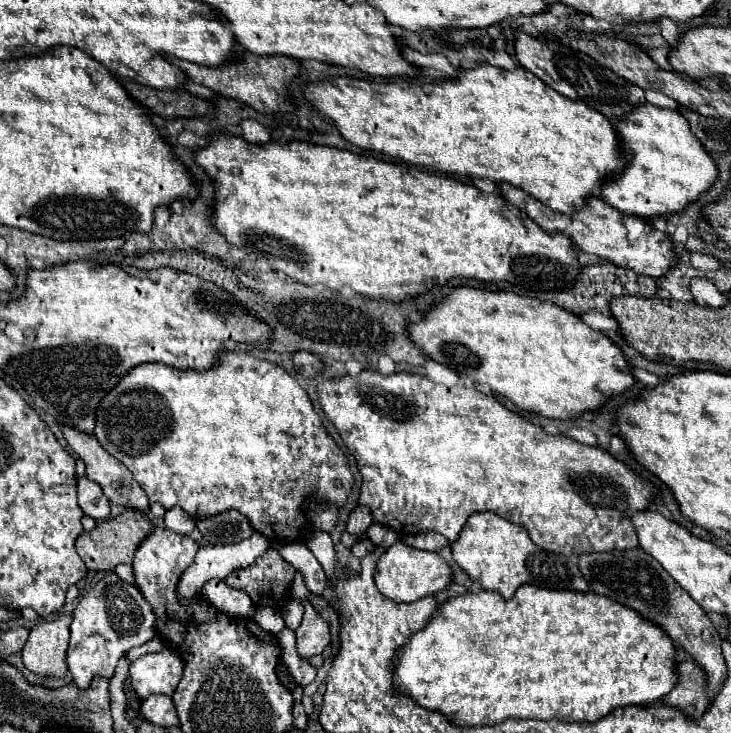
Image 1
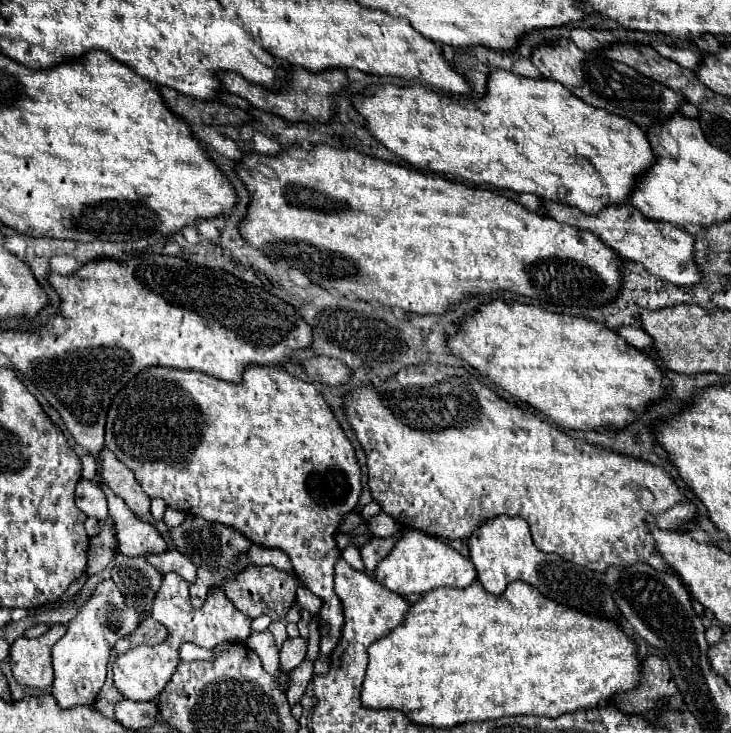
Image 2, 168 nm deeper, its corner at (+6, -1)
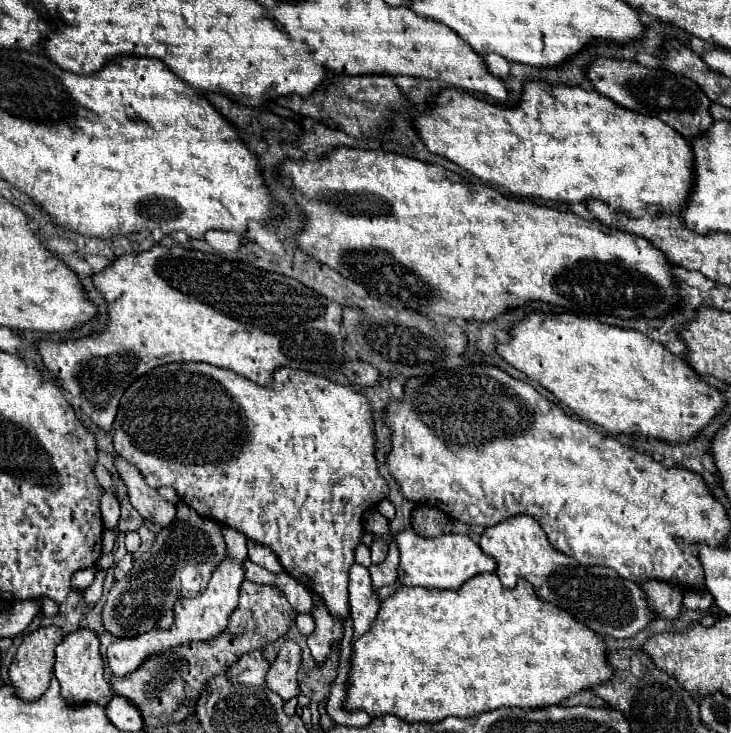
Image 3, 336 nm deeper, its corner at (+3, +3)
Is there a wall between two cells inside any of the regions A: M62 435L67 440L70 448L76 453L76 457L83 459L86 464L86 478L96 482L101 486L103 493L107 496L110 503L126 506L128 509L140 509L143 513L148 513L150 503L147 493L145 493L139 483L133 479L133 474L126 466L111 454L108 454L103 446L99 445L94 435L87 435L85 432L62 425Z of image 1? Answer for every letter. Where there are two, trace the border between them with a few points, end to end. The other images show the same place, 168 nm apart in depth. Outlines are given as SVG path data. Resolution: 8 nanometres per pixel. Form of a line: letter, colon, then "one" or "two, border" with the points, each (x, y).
A: one

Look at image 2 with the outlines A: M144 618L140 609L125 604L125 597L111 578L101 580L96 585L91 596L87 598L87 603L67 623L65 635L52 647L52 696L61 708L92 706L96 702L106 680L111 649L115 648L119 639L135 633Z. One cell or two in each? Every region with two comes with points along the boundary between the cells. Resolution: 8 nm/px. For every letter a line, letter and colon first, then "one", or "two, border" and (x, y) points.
A: one

